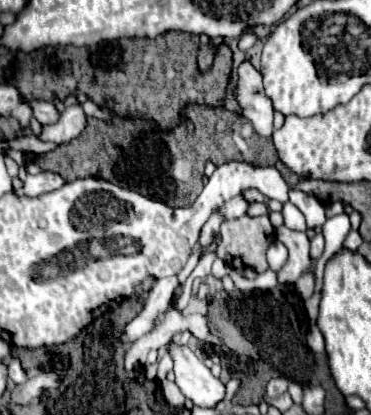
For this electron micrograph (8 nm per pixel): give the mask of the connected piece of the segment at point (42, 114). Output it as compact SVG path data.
M31 99L31 101L25 101L31 105L33 109L33 117L41 123L41 125L51 125L59 119L59 111L55 109L53 103L49 101L37 101L37 99Z

